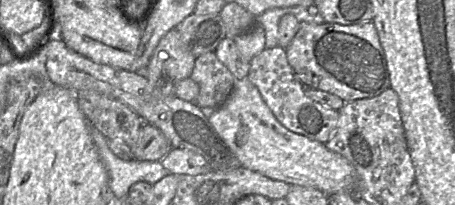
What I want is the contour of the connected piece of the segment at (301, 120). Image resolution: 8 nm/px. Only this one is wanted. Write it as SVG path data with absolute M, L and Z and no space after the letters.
M282 47L265 48L250 61L247 78L259 90L264 102L276 119L288 130L325 144L334 134L339 111L313 101L295 77Z

